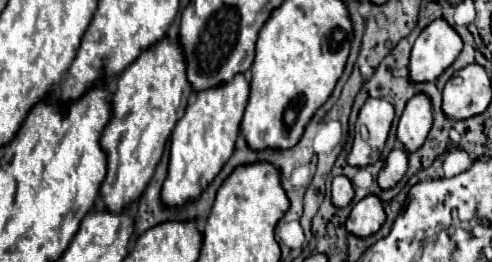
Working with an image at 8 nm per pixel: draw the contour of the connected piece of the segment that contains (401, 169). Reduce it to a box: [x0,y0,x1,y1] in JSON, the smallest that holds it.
[377,146,409,190]

